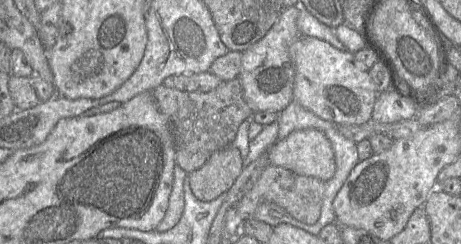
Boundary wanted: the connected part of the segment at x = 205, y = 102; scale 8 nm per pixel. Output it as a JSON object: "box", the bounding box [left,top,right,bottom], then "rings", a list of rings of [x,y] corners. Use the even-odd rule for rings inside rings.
{"box":[152,77,254,174],"rings":[[[238,77],[209,92],[185,92],[160,85],[152,94],[159,111],[170,123],[176,163],[187,174],[202,167],[215,151],[232,144],[240,124],[251,120],[254,113],[244,99]]]}

